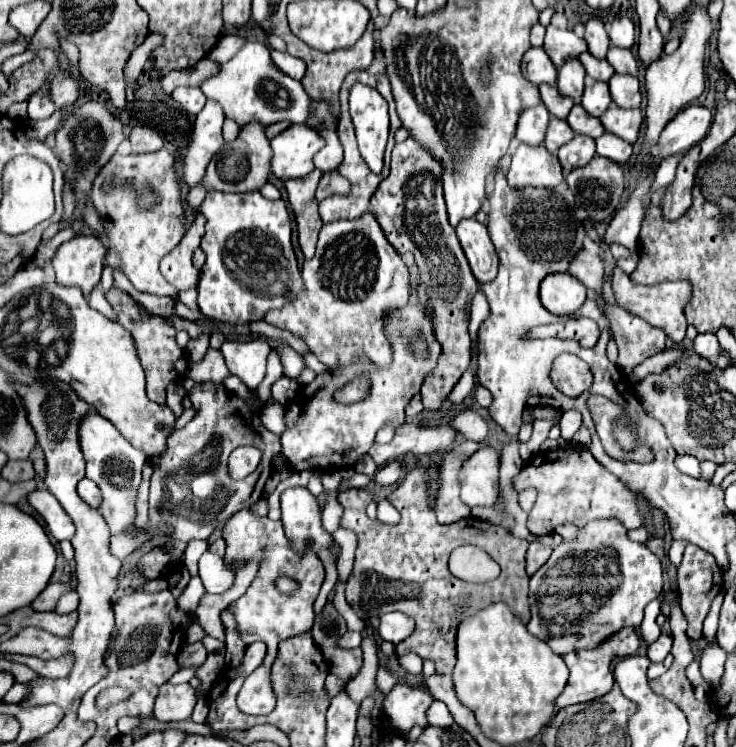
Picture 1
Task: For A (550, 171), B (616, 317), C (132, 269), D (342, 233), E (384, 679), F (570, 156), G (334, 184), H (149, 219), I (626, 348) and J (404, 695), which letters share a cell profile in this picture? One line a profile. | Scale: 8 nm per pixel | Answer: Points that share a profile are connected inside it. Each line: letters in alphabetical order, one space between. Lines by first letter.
A
B I
C H
D
E
F
G
J

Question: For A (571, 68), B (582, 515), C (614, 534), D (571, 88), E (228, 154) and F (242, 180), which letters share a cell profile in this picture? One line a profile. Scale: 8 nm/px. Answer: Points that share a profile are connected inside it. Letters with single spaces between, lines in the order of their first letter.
A D
B
C
E F

